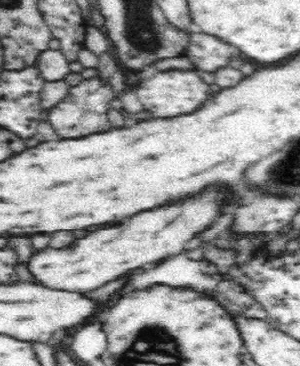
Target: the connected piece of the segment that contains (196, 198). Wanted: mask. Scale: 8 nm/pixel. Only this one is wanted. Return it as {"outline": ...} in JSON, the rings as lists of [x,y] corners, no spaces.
{"outline":[[[208,184],[198,194],[168,202],[164,206],[150,208],[136,216],[130,216],[124,224],[96,230],[86,238],[80,238],[66,250],[44,250],[32,258],[30,270],[46,288],[70,290],[70,292],[90,292],[100,288],[118,276],[144,268],[148,264],[158,264],[170,256],[186,250],[186,244],[198,234],[206,232],[226,211],[233,210],[238,200],[238,192],[232,192],[228,184]]]}

